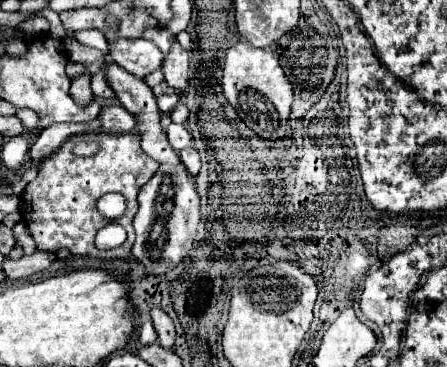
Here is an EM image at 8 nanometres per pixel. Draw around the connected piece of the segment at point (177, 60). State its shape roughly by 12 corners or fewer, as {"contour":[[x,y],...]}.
{"contour":[[174,42],[164,58],[168,86],[186,90],[190,82],[188,52]]}

